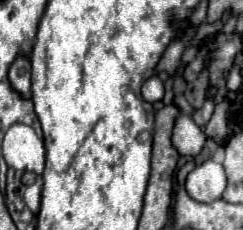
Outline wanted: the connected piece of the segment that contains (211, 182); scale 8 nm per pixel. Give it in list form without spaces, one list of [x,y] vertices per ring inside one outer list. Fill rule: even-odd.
[[[206,160],[206,162],[198,164],[186,176],[184,188],[186,188],[188,196],[198,200],[198,202],[214,202],[214,200],[218,200],[222,196],[224,188],[226,188],[224,166],[214,162],[214,160]]]

